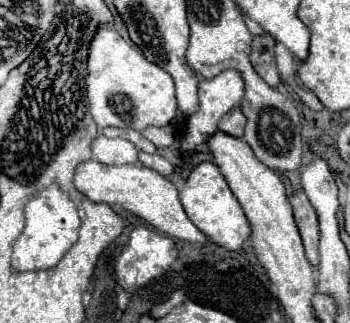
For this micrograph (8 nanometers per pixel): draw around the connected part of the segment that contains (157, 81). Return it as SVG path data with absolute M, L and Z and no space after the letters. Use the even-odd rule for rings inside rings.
M113 17L112 24L97 26L97 32L89 44L89 72L85 78L89 112L99 128L119 126L141 132L151 124L167 126L177 114L173 78L141 54L141 50L129 38L127 27L125 32L119 30Z

